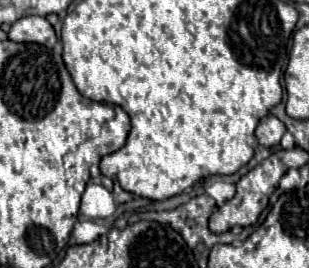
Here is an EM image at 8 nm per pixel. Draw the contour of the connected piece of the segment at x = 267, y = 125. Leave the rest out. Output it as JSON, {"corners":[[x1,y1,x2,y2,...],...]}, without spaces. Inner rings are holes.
{"corners":[[266,115,258,123,258,127,254,131,254,137,264,147,276,147,280,143,280,139,282,139,284,133,286,133,284,123,278,117,274,117,274,115]]}

